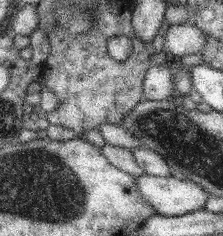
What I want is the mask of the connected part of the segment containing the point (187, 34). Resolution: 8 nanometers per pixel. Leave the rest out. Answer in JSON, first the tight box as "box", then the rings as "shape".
{"box":[163,24,205,57],"shape":[[[190,24],[169,25],[163,34],[163,50],[169,57],[201,53],[205,44],[205,35],[197,26]]]}

